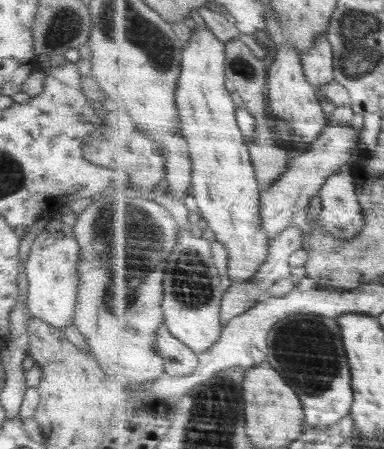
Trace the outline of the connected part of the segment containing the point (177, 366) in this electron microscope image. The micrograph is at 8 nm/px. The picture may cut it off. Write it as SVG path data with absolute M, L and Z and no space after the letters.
M169 326L161 327L161 355L169 359L167 363L167 373L185 377L195 373L200 366L200 355L189 345L183 343L181 339L175 337Z

